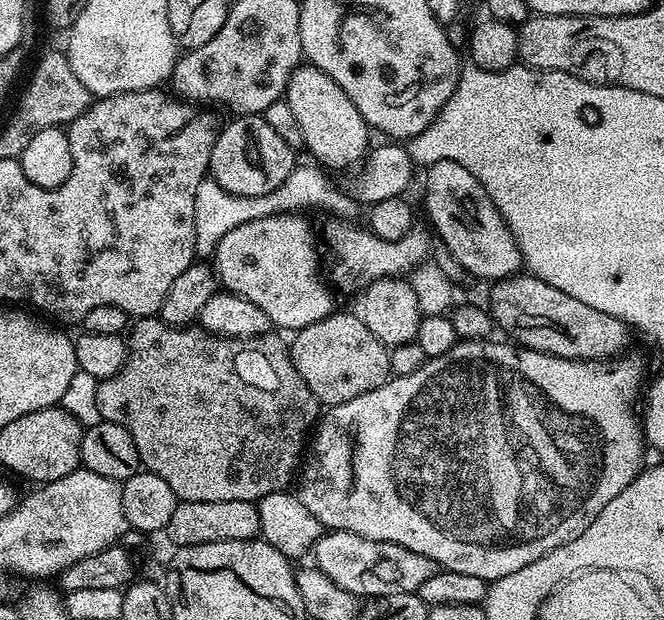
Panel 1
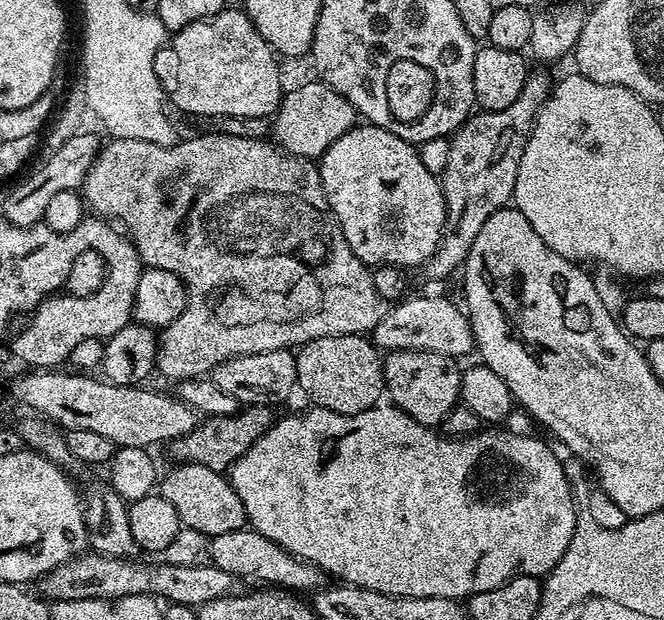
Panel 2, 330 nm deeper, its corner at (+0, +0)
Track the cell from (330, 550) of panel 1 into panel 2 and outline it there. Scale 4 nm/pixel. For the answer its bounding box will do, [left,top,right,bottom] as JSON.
[208,527,326,594]

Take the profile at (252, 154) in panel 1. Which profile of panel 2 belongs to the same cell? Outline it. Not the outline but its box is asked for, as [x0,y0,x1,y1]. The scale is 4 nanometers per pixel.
[270,78,358,161]

